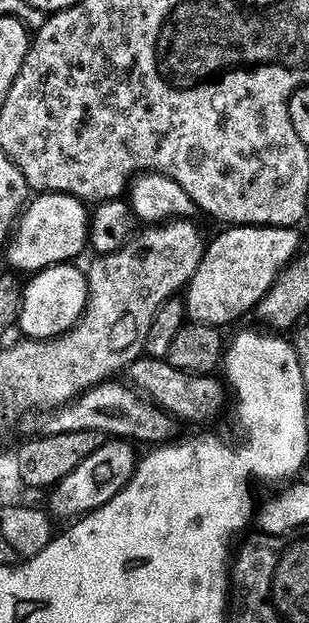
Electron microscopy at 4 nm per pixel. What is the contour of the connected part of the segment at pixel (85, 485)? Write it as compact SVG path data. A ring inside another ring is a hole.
M108 440L103 446L96 448L96 452L92 452L92 456L88 456L88 460L84 460L84 464L80 464L80 468L72 472L72 476L68 476L59 486L49 491L50 517L55 520L77 520L96 509L104 508L133 478L140 459L139 452L133 449L135 447L125 440Z

